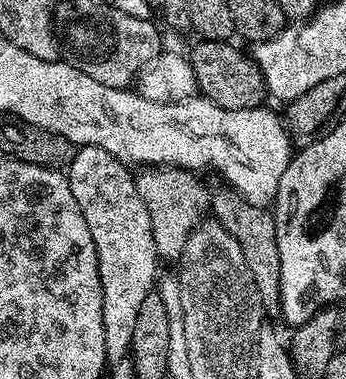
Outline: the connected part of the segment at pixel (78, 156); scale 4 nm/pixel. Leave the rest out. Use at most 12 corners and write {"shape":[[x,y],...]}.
{"shape":[[79,146],[66,176],[102,283],[109,359],[154,292],[150,211],[129,166]]}

